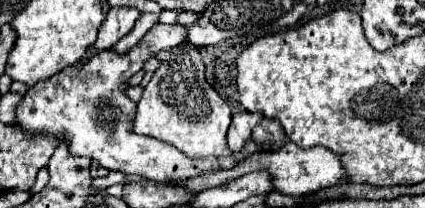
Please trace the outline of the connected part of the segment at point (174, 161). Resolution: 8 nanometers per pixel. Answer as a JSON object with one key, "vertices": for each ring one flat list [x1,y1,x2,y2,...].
{"vertices":[[152,26,138,46,134,46,126,56,118,56,112,50,104,50,92,56,88,62,62,70,28,90,20,106,16,108,16,124,20,124,28,134,52,134,56,138,66,138,70,154,88,156,108,170,118,170,124,174,138,174,154,182,186,182,204,172,224,170,242,162,246,154,262,150,258,142,250,140,238,154,226,158,190,158,168,142,138,136,132,132,132,120,136,114,136,104,126,98,126,82,134,76,142,64,160,50,168,50,176,44,186,42,184,26]]}

